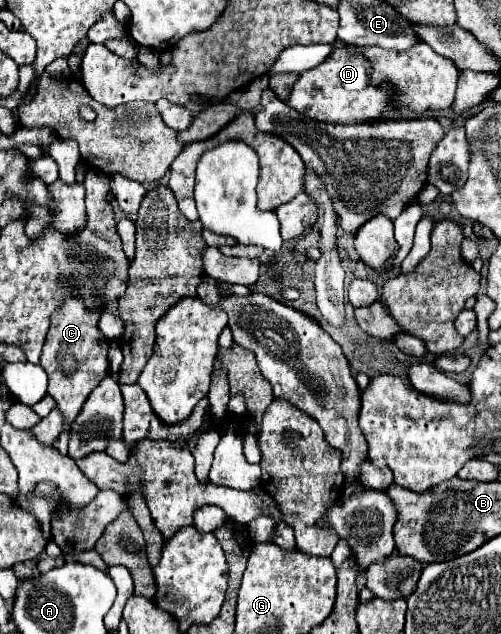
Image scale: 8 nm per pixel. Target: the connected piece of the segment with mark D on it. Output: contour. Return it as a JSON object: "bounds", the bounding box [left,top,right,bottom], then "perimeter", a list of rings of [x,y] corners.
{"bounds":[285,48,393,124],"perimeter":[[[337,48],[323,64],[299,74],[299,80],[295,82],[285,104],[305,118],[327,124],[373,122],[379,114],[391,112],[393,106],[387,100],[389,90],[385,86],[373,86],[369,74],[371,64],[359,52],[355,52],[353,48]]]}

